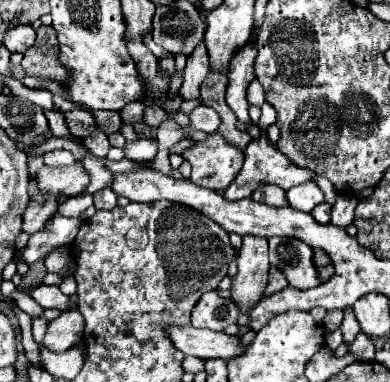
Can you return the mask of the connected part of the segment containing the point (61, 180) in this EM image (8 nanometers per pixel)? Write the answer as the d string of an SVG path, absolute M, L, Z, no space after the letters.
M81 162L63 168L43 166L35 174L35 182L37 194L29 200L23 212L23 232L27 232L29 236L47 228L49 220L57 214L59 196L69 198L87 188L89 174L85 172Z

